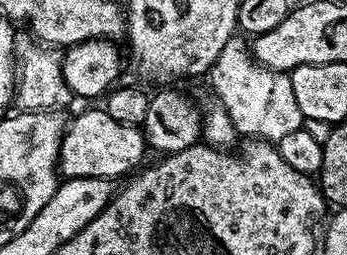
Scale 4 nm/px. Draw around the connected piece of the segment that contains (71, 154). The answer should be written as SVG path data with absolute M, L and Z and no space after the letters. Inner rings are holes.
M104 107L89 108L68 121L61 138L57 159L60 175L65 178L118 178L124 172L132 173L142 167L141 159L147 153L145 133L138 125L115 122Z

